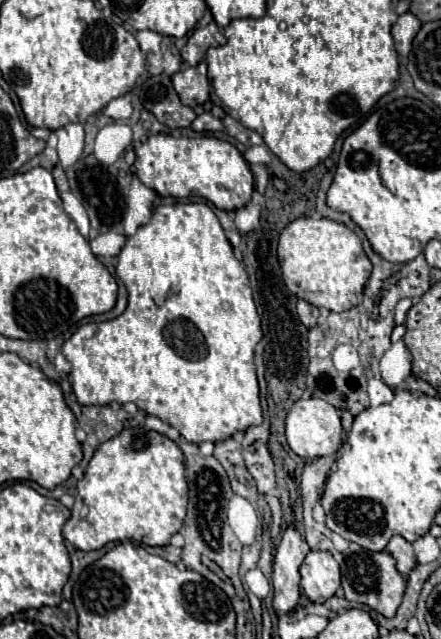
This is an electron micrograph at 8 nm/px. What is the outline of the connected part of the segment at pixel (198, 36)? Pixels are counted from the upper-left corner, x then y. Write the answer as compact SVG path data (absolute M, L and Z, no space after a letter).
M211 21L207 27L203 29L195 29L191 33L191 37L187 39L187 45L181 49L181 57L189 63L189 65L197 65L209 47L217 45L217 35L221 35L219 27L215 21Z

